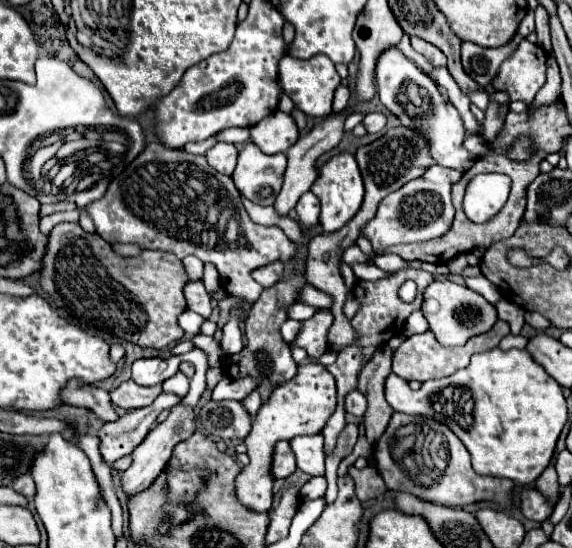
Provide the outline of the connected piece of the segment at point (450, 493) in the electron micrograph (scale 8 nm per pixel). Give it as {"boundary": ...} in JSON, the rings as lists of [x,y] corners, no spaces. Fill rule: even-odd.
{"boundary":[[[394,412],[386,432],[374,444],[374,462],[386,488],[410,492],[424,502],[462,508],[474,502],[496,502],[504,508],[512,508],[512,480],[480,476],[470,464],[470,454],[458,436],[444,424],[424,418]]]}

